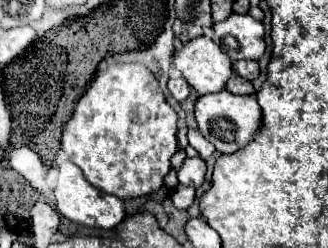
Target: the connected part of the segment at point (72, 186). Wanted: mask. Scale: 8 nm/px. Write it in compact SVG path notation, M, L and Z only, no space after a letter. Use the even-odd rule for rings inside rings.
M66 161L58 167L58 183L56 183L56 209L70 221L86 225L86 227L100 227L100 229L112 229L124 219L124 205L120 199L106 195L92 187L88 181L84 181L82 169L74 165L72 161Z

